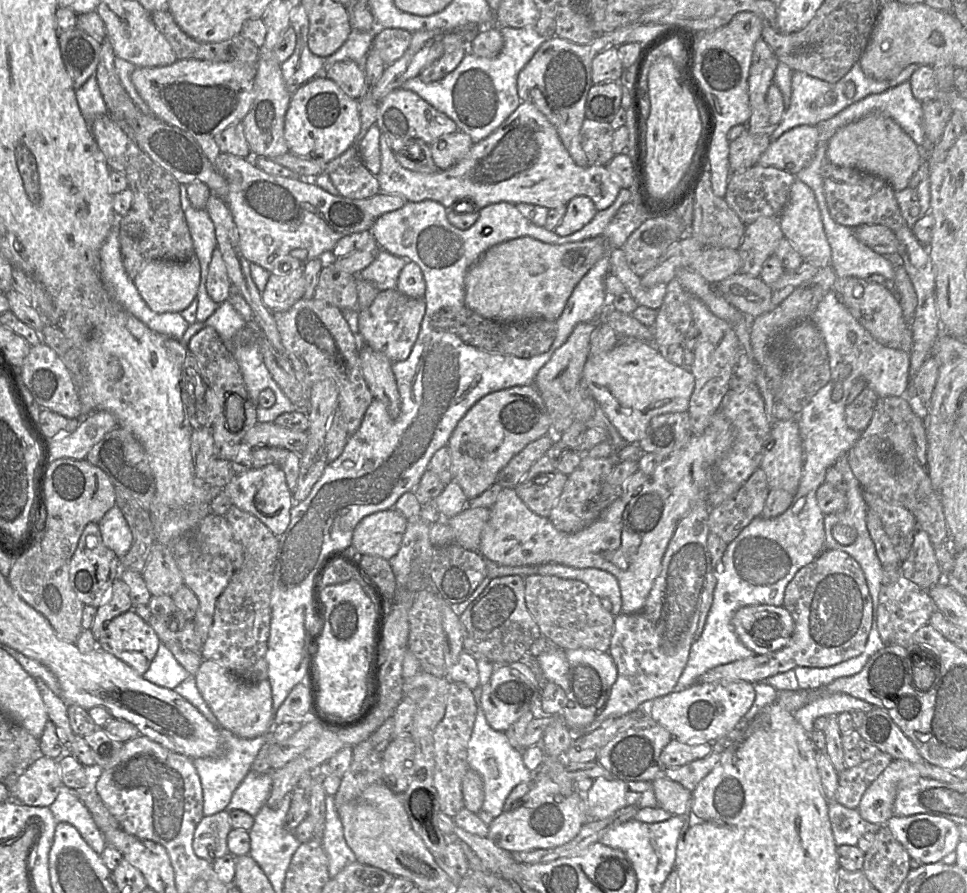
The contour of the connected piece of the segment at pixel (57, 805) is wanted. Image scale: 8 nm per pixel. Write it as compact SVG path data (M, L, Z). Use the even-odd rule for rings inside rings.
M61 787L56 800L50 806L56 821L73 825L84 841L99 855L106 848L103 834L95 824L90 812L80 799L68 788Z

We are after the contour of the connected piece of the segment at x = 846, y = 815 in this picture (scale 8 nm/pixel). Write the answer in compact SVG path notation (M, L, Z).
M836 800L828 801L828 814L836 846L856 846L859 838L867 832L877 833L881 826L864 820L858 809L850 809L839 804Z

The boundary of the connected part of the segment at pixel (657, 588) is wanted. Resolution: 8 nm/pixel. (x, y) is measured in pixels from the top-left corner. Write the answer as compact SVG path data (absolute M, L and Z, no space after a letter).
M699 497L678 523L643 609L614 616L608 652L617 668L616 681L603 711L595 720L582 730L569 728L572 740L576 735L590 733L607 721L673 692L687 664L691 645L703 631L716 586L717 574L707 548L709 511L706 499Z

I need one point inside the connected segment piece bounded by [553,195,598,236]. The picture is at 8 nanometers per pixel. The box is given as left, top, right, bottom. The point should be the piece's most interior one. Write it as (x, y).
(581, 210)

